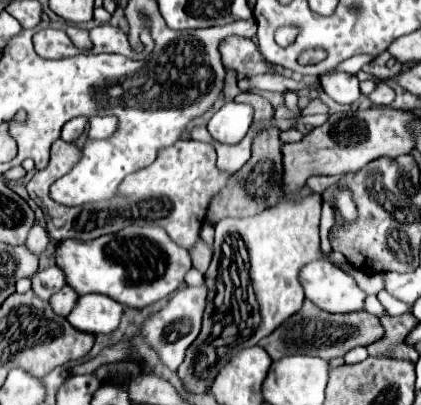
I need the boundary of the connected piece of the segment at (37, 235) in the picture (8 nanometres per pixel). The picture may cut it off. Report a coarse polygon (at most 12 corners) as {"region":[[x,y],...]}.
{"region":[[35,224],[27,238],[27,248],[41,256],[49,244],[46,230]]}

